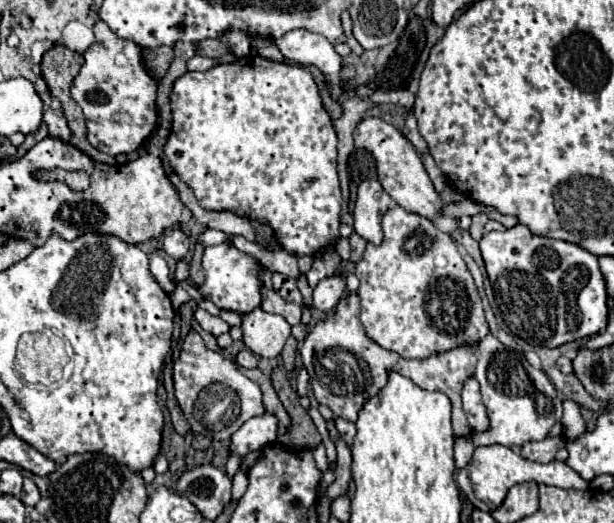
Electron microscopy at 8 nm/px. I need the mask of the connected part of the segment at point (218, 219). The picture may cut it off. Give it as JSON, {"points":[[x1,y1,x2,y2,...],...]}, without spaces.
{"points":[[166,162,164,168,168,170,166,174,168,174,170,182,178,188,182,202,192,210,194,218,196,218,200,224,204,224,204,226,208,226,208,228,222,230,222,232,228,234,228,236,236,236,236,234,240,234,240,236,244,236,246,240,256,242,256,232,254,232,254,228,250,226,250,220,248,220,248,218,238,216,238,214,228,212,228,210,220,210,220,212,216,212,216,210,204,210,204,208,200,208,198,200,194,198,194,192,190,190,190,186,186,186,186,184,174,174,170,162]]}

